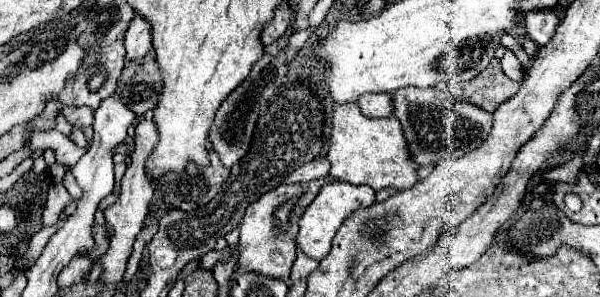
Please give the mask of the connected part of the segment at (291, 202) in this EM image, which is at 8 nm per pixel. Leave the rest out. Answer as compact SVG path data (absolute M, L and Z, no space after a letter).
M331 177L317 179L311 183L295 183L285 185L281 183L277 189L265 193L265 197L259 197L253 205L249 205L241 225L239 225L239 257L237 257L237 271L253 271L261 273L265 277L273 279L289 279L291 265L297 257L295 237L299 233L299 219L307 205L317 197L319 189L333 181Z

